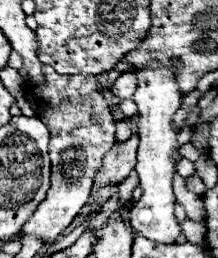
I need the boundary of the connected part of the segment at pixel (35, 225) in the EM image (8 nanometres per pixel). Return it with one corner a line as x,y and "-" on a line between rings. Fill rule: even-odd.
43,66
43,76
45,86
31,88
27,84
25,92
51,132
51,188
35,214
25,222
23,234
35,234
43,242
53,242
85,206
101,160
115,144
115,120
101,96
103,86
95,76
61,76
51,66

